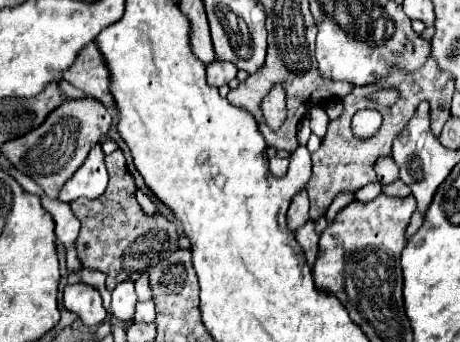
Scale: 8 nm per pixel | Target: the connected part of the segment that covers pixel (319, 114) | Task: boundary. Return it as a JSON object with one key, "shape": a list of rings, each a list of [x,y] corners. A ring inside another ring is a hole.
{"shape":[[[316,106],[316,108],[310,110],[310,128],[312,128],[312,132],[318,138],[324,138],[326,128],[328,128],[328,122],[330,122],[330,118],[328,118],[328,114],[322,108]]]}

